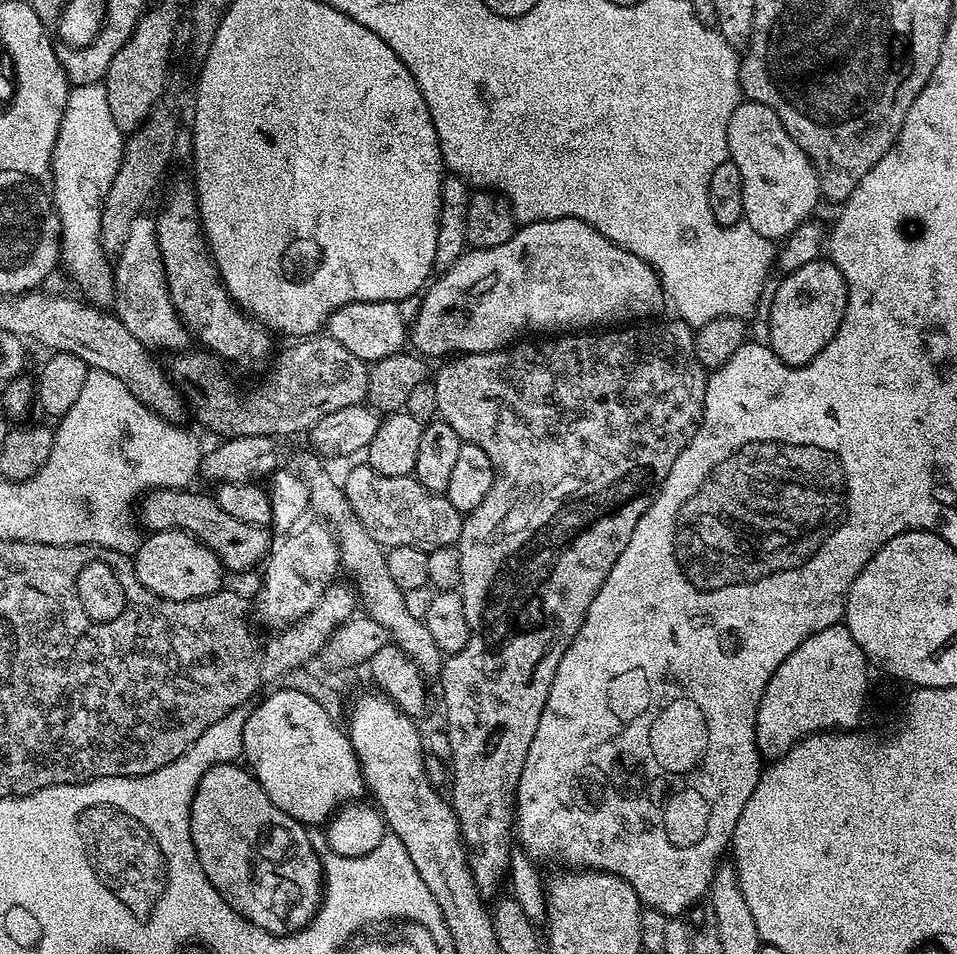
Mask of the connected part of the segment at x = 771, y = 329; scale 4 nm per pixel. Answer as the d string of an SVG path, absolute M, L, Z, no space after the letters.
M827 258L806 262L806 266L787 273L783 279L784 281L777 286L776 293L772 296L772 305L768 308L767 343L782 363L788 364L791 368L801 368L803 364L809 364L827 346L830 338L834 338L834 334L846 314L848 287L838 266L834 266Z

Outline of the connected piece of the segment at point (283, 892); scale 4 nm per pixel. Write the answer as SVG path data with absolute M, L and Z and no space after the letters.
M239 763L216 764L200 779L200 784L196 787L196 793L192 799L192 809L190 810L190 834L194 842L194 850L196 851L198 862L202 866L208 881L219 890L220 895L224 897L226 903L239 916L246 918L254 926L258 926L262 930L273 934L301 932L312 923L312 919L322 908L322 901L324 899L323 867L320 865L318 854L315 853L307 838L307 832L308 828L305 825L299 824L294 818L290 818L290 814L286 814L278 806L274 806L274 802L270 802L270 798L265 794L260 783L256 781L255 776L252 775L247 767L241 766Z

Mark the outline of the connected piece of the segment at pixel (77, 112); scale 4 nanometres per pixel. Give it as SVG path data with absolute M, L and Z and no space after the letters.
M77 83L68 90L62 126L59 127L58 138L52 151L52 202L56 205L56 213L60 219L60 258L63 267L68 267L73 282L84 291L82 296L87 303L108 306L114 300L114 272L104 251L104 245L100 242L100 210L104 207L104 199L124 158L126 136L110 115L110 102L107 101L103 83L84 83Z

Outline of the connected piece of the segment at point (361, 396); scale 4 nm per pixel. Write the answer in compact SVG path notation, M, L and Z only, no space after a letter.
M317 334L297 339L280 357L271 361L272 369L264 376L261 384L256 384L252 392L239 392L232 385L230 377L224 373L225 365L219 356L207 351L185 351L171 357L170 376L178 385L189 413L196 415L196 420L204 428L209 428L216 438L235 436L296 436L299 432L307 433L322 418L328 417L334 410L342 407L364 404L368 394L369 365L362 358L354 358L346 346L334 342L327 334Z

